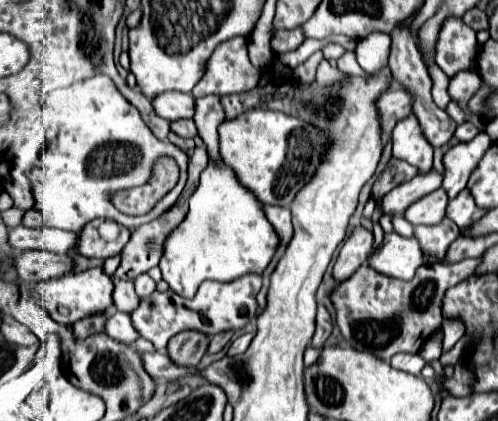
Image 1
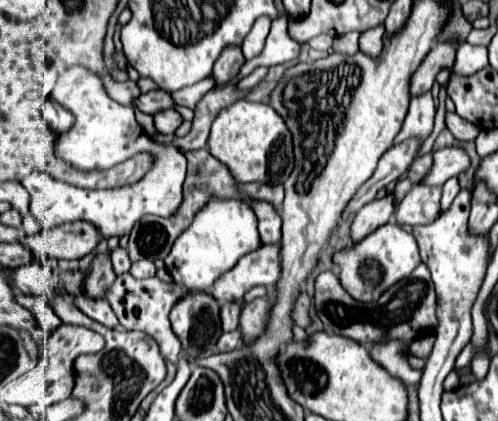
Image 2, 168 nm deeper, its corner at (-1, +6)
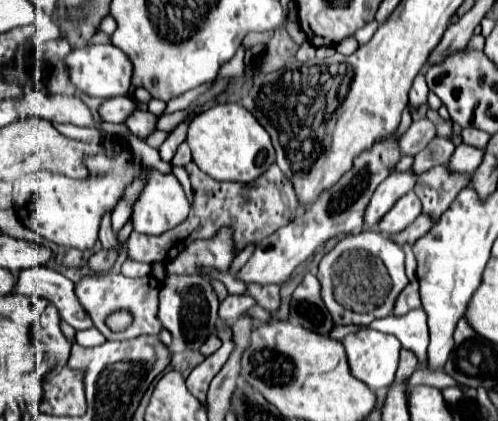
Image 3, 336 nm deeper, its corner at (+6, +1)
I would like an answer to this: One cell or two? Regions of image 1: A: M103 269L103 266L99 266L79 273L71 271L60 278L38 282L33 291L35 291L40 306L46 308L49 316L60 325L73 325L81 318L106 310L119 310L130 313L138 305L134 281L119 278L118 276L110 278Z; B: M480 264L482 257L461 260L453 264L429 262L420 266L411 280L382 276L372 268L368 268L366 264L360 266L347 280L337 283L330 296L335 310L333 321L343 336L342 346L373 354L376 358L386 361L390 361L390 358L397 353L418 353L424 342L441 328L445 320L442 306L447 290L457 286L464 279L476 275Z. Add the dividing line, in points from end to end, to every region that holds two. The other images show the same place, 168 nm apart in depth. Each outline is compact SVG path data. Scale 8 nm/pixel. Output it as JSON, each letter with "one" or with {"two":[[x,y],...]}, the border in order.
{"A":{"two":[[112,278],[113,290],[111,296],[113,309]]},"B":"one"}

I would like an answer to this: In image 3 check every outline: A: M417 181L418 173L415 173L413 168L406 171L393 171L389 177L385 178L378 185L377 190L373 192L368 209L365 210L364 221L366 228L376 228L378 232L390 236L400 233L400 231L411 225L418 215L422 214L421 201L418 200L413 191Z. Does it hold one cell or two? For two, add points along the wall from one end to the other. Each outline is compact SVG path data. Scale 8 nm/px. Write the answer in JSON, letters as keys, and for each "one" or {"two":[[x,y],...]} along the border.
{"A":{"two":[[412,190],[405,193],[390,208],[378,221],[376,227]]}}

